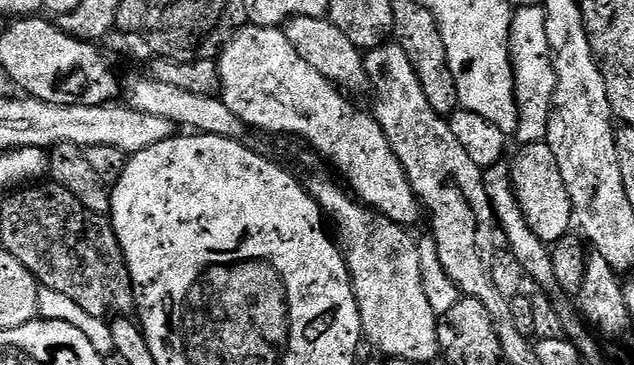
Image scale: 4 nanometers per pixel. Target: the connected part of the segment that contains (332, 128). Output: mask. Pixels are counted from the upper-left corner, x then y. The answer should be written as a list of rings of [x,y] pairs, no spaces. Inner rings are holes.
[[[248,24],[224,45],[218,63],[219,99],[230,106],[241,124],[249,129],[285,132],[305,140],[308,143],[305,145],[317,157],[324,159],[325,156],[348,179],[347,187],[367,207],[396,224],[412,226],[419,222],[420,199],[414,194],[406,170],[398,162],[375,115],[359,112],[341,89],[298,55],[280,28]]]

